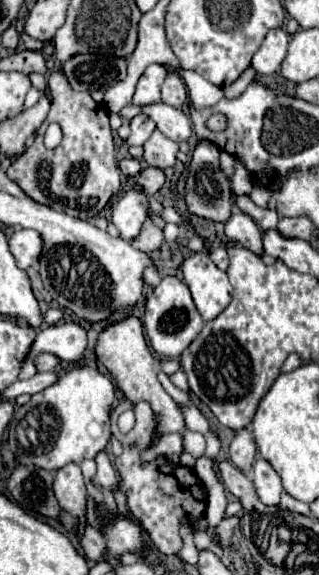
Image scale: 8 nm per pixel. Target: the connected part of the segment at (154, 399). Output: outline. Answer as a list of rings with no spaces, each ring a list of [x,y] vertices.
[[[130,315],[128,319],[120,321],[120,323],[114,323],[110,327],[106,327],[100,337],[98,337],[98,347],[96,347],[96,357],[98,361],[112,373],[114,381],[118,383],[118,387],[124,391],[126,399],[136,405],[140,401],[146,401],[150,403],[156,419],[158,419],[158,425],[156,425],[156,431],[160,435],[168,435],[168,433],[178,433],[182,437],[182,443],[184,443],[184,449],[186,453],[190,453],[192,457],[202,457],[204,451],[206,451],[206,439],[202,433],[196,433],[196,431],[190,431],[186,429],[186,423],[184,423],[184,413],[182,413],[182,407],[164,391],[164,387],[160,385],[160,381],[156,379],[156,373],[160,369],[168,376],[175,373],[180,368],[180,363],[174,360],[167,360],[160,363],[158,359],[152,357],[148,345],[146,345],[146,339],[144,339],[144,333],[142,333],[142,323],[138,317]]]

